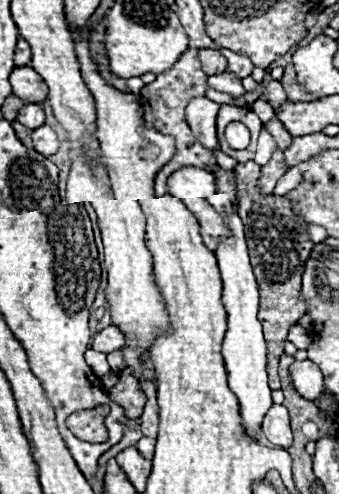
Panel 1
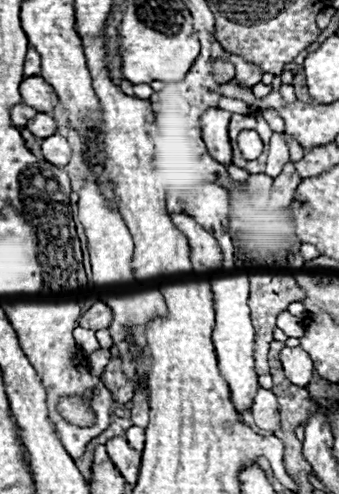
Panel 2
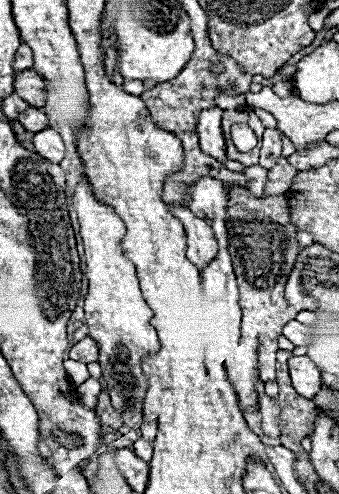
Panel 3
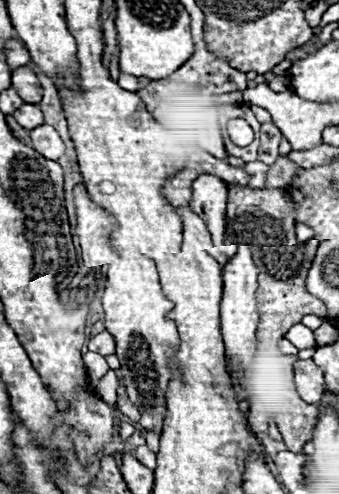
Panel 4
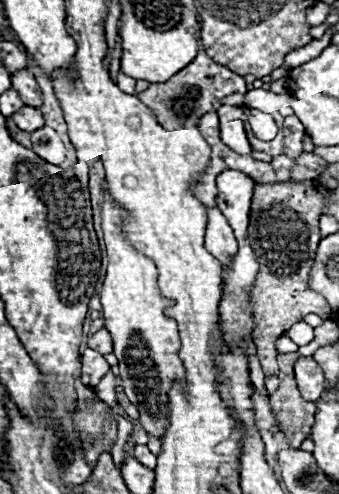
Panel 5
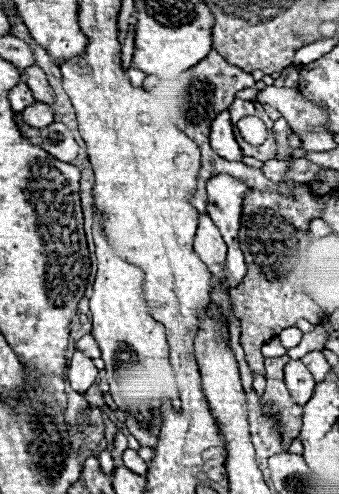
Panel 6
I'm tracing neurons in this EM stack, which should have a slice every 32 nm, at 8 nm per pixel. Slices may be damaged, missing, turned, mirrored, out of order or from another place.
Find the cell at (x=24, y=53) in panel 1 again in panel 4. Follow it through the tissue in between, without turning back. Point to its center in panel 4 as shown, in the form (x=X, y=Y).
(x=17, y=56)

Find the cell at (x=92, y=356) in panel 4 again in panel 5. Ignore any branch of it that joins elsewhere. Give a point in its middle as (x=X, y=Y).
(x=94, y=369)

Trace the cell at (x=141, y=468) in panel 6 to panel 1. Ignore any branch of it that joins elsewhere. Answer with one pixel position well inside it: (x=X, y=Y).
(x=146, y=445)

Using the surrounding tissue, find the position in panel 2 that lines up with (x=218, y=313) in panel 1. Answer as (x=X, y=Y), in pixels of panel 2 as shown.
(x=208, y=295)

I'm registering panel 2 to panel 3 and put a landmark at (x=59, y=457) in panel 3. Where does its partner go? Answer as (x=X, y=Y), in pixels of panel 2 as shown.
(x=68, y=433)

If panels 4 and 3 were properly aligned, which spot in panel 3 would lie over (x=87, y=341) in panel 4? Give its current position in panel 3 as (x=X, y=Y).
(x=67, y=349)

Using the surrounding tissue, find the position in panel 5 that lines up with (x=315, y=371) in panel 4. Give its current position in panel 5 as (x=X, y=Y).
(x=314, y=369)

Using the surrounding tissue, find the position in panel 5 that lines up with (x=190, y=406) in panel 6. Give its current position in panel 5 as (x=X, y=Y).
(x=201, y=402)

